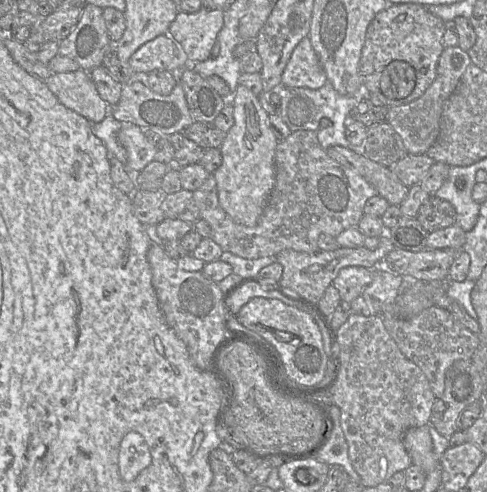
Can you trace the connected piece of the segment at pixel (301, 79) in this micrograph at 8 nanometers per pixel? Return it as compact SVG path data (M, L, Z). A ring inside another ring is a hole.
M307 36L295 47L282 74L282 85L319 89L326 82L326 73Z

